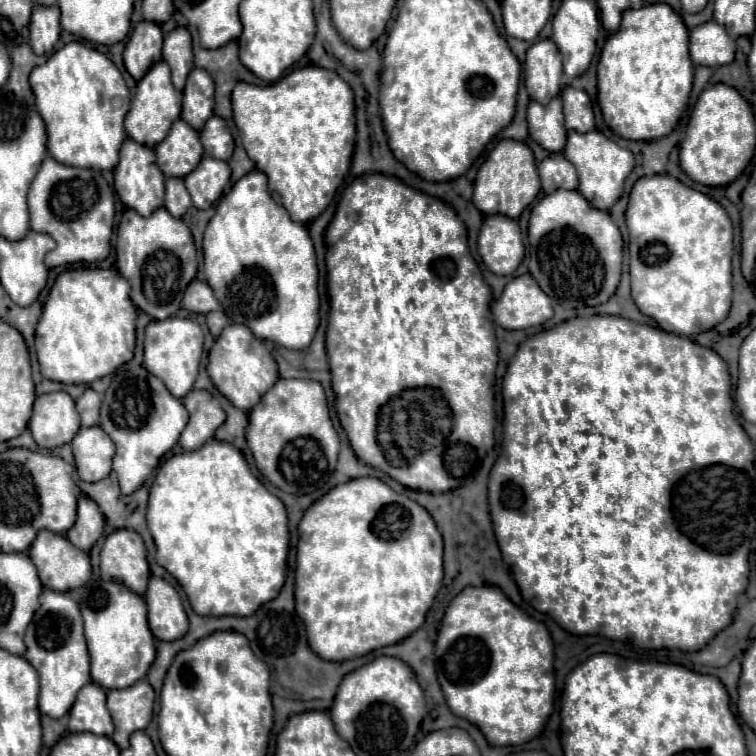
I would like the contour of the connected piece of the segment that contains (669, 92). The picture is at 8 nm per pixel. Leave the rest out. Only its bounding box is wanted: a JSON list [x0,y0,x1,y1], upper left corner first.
[597,4,693,140]

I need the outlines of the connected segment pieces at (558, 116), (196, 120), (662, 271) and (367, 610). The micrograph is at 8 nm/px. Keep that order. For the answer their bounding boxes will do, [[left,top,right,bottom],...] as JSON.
[[527,98,567,152],[181,68,215,130],[625,174,733,336],[295,476,443,662]]

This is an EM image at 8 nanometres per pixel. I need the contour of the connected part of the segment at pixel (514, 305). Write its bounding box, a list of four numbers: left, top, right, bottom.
[491,274,553,330]

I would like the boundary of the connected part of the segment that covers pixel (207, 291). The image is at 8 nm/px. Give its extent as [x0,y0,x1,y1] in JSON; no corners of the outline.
[183,280,219,314]

